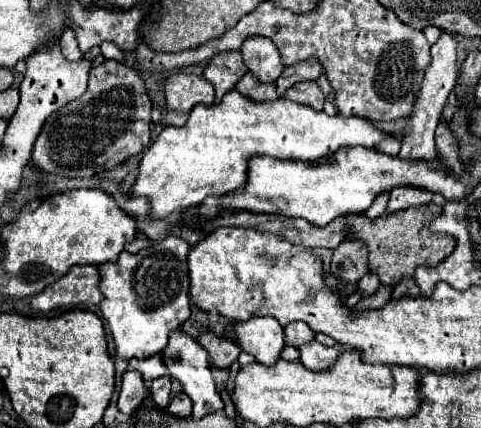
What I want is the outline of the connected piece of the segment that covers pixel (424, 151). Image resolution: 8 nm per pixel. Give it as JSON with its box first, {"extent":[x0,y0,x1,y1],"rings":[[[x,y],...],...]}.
{"extent":[400,32,456,160],"rings":[[[444,32],[440,36],[440,40],[436,44],[432,44],[430,56],[432,56],[432,62],[428,64],[422,86],[416,94],[414,110],[412,110],[410,118],[406,120],[406,124],[404,124],[402,150],[400,150],[400,158],[404,158],[404,160],[432,160],[432,158],[436,158],[434,130],[440,122],[442,108],[448,100],[448,94],[452,92],[452,88],[456,84],[456,40],[450,32]]]}

